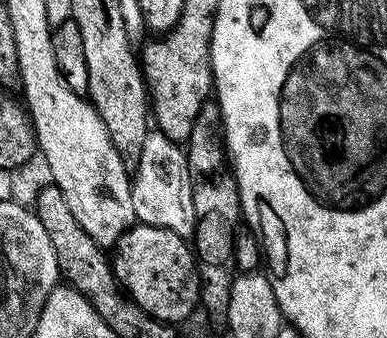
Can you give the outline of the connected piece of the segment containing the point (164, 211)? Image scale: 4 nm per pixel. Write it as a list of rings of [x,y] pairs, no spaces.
[[[158,132],[148,133],[133,166],[131,195],[133,212],[142,225],[165,228],[185,239],[190,239],[194,235],[193,192],[189,180],[187,156],[180,143],[170,142],[164,134]]]

